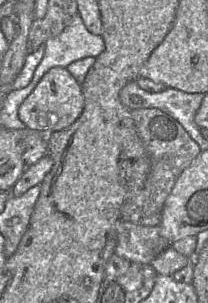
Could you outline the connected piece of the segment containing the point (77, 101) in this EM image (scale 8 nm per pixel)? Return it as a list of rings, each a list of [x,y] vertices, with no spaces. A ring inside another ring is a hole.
[[[53,67],[44,74],[33,91],[21,103],[18,116],[26,128],[50,134],[72,125],[83,112],[83,108],[84,97],[81,84],[66,68]]]

